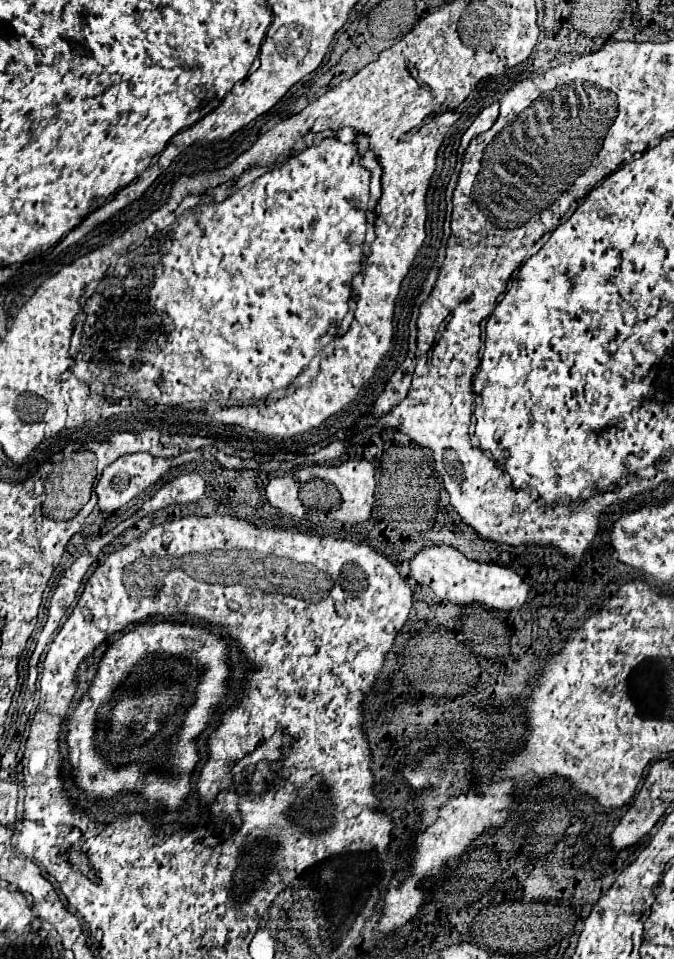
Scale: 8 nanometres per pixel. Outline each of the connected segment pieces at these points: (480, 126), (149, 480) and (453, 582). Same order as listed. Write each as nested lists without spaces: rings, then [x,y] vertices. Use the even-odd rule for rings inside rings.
[[[492,104],[488,108],[484,108],[478,118],[472,122],[472,126],[466,130],[468,136],[474,136],[474,134],[480,134],[480,132],[486,132],[498,118],[498,104]]]
[[[148,452],[124,454],[114,460],[96,484],[100,510],[114,512],[128,504],[138,492],[160,480],[162,458],[154,458]]]
[[[434,544],[422,548],[416,556],[408,560],[410,576],[430,588],[440,596],[448,596],[450,600],[462,600],[464,604],[484,604],[496,610],[514,610],[520,608],[530,592],[530,586],[510,568],[490,564],[490,562],[474,562],[468,560],[462,552],[446,544]]]

